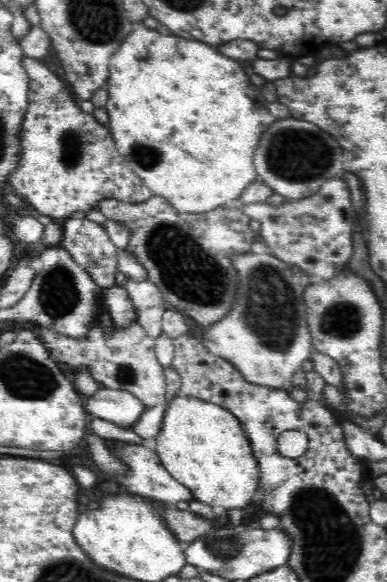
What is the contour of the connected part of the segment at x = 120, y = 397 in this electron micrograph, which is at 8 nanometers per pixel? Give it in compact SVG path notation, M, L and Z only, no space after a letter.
M103 388L88 397L86 407L89 415L116 423L123 429L131 429L135 423L139 422L143 411L148 409L129 391Z

